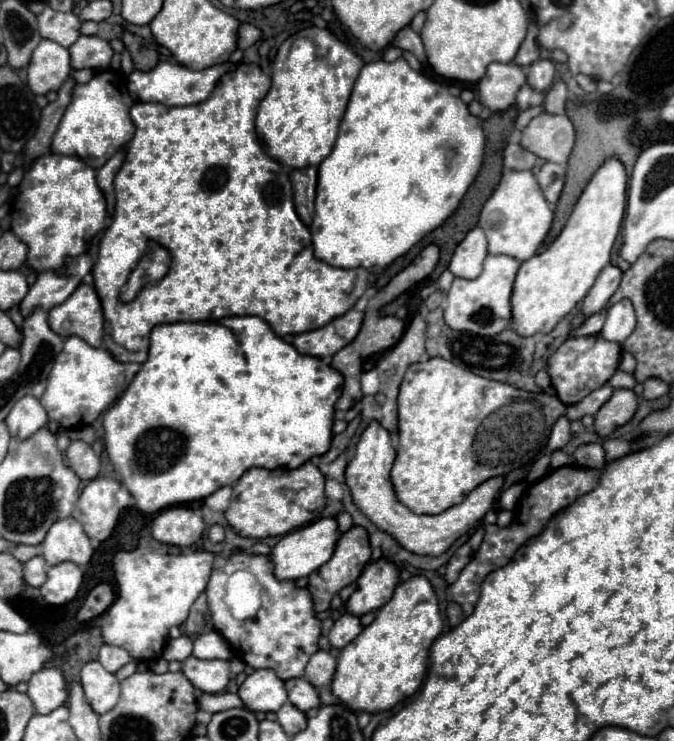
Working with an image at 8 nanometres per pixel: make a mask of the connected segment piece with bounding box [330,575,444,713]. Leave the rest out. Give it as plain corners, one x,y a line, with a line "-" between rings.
424,577
400,583
392,599
376,613
376,619
348,643
338,655
332,693
352,711
380,713
392,709
419,691
428,669
428,649
443,631
438,599

